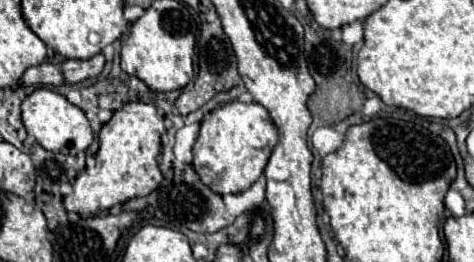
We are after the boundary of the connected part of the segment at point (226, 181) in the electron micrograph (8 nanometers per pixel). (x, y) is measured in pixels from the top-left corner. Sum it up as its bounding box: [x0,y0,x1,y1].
[193,101,277,195]

